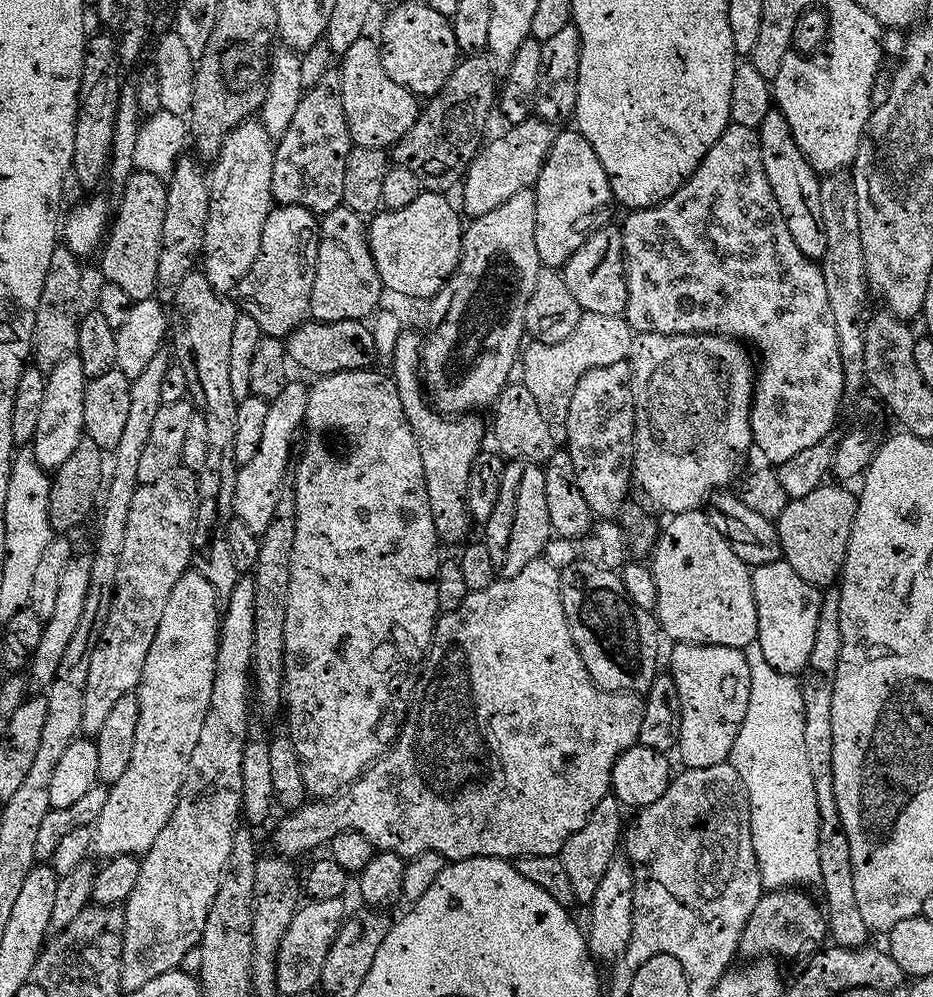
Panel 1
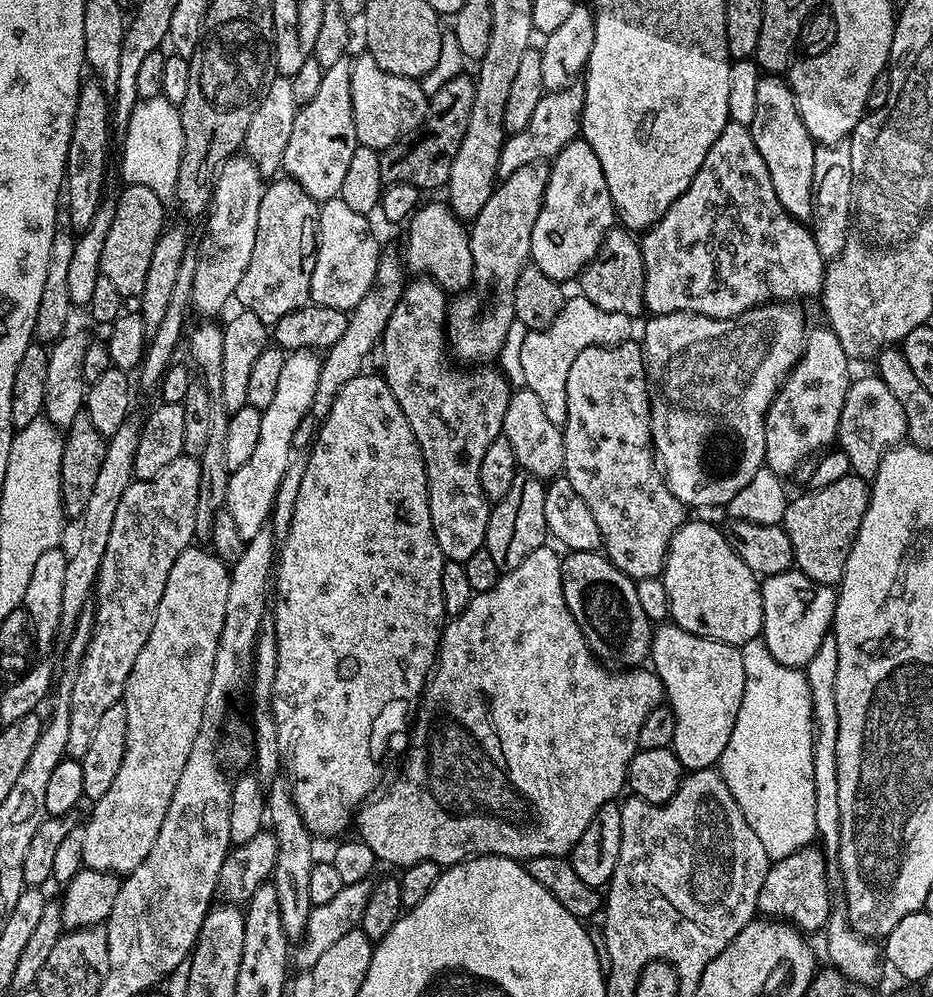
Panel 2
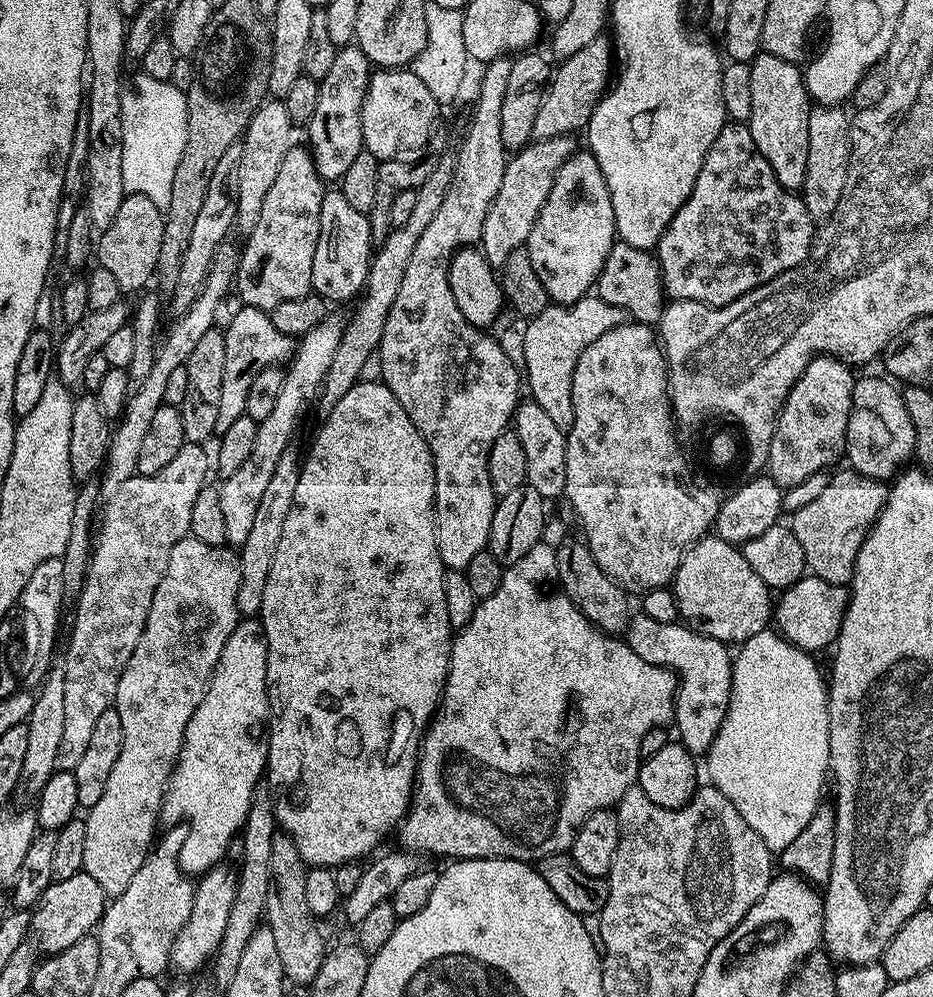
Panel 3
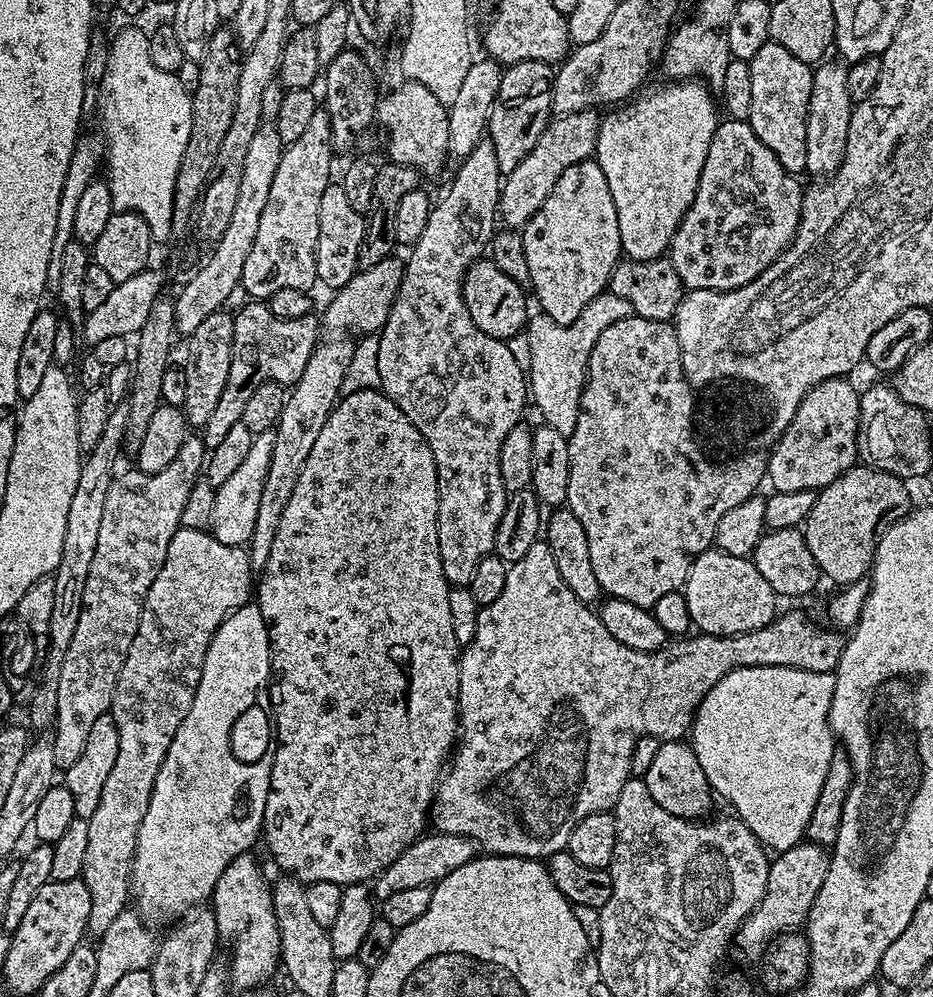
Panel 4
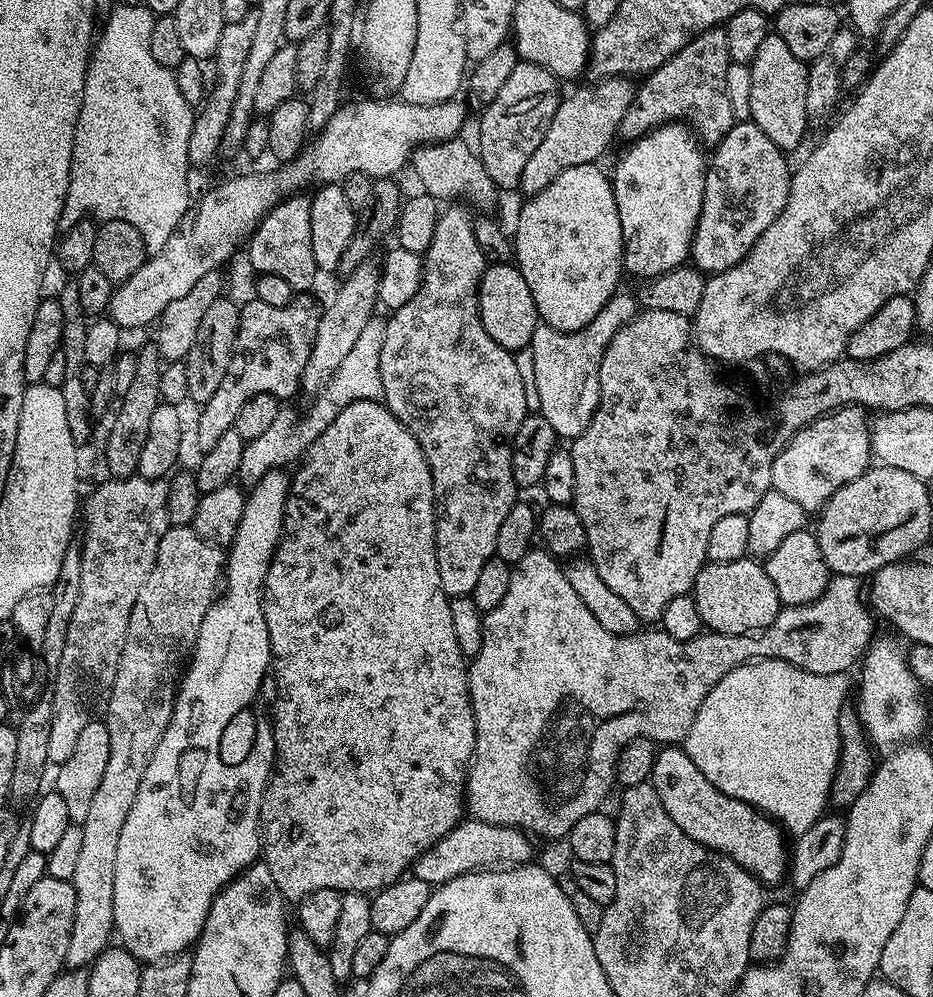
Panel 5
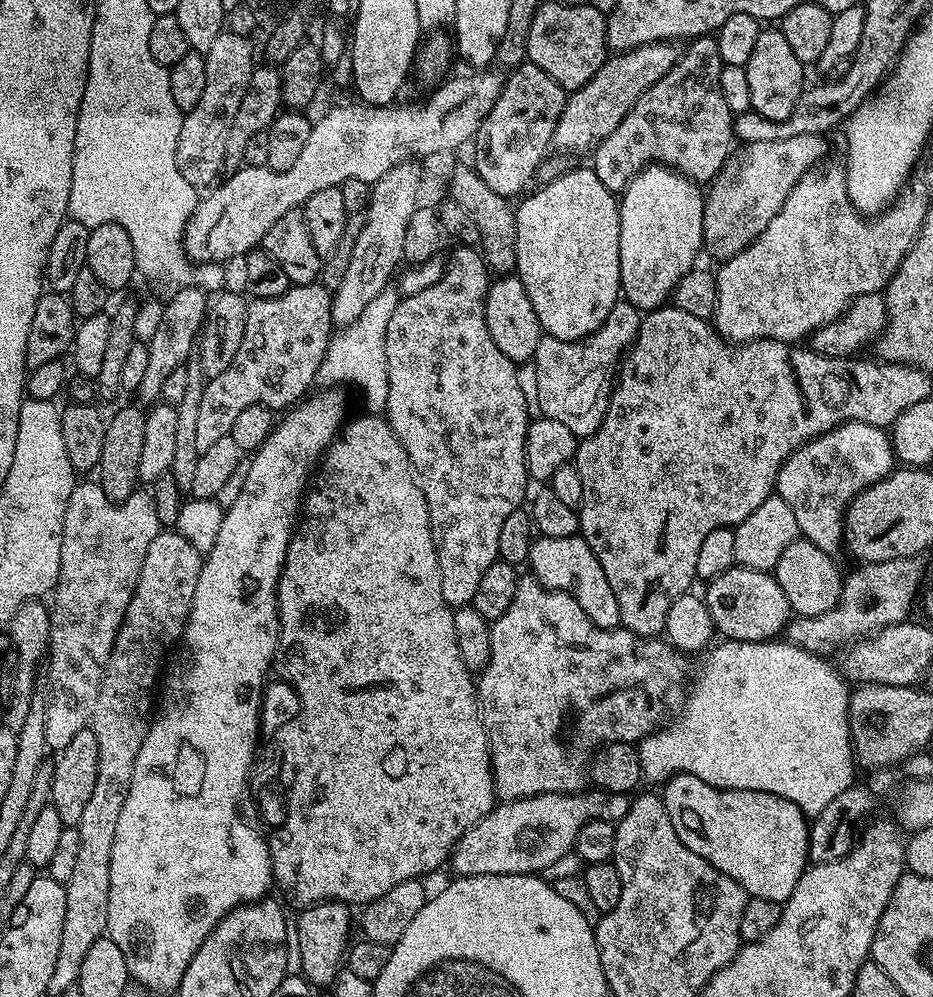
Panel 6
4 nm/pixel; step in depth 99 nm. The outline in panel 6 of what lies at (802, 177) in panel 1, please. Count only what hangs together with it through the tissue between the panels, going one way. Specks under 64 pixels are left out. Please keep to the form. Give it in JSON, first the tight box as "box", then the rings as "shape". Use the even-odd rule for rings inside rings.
{"box":[744,27,805,120],"shape":[[[765,27],[758,34],[758,42],[754,51],[750,53],[750,62],[744,67],[746,70],[746,83],[750,86],[751,111],[762,114],[771,120],[785,120],[790,118],[794,106],[800,95],[804,93],[805,65],[794,55],[794,49],[781,34],[779,27]]]}

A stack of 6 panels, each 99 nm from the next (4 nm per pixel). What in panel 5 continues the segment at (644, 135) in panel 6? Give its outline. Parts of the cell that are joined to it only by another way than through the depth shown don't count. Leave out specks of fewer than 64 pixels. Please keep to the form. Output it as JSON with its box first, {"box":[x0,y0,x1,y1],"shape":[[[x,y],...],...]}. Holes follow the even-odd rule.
{"box":[619,27,737,146],"shape":[[[723,27],[698,33],[678,50],[678,54],[639,81],[635,96],[621,120],[619,139],[631,142],[669,122],[683,122],[701,145],[715,146],[722,142],[724,135],[737,123],[734,110],[730,110],[730,97],[726,95],[726,70],[731,63],[730,46],[726,46]]]}

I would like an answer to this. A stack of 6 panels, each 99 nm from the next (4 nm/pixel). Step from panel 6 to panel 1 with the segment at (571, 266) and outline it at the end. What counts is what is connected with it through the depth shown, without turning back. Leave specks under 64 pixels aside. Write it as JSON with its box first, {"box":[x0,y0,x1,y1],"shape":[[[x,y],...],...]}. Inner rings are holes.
{"box":[534,131,614,269],"shape":[[[557,131],[554,142],[544,160],[542,170],[534,185],[536,194],[536,229],[534,242],[538,242],[538,258],[546,268],[563,269],[564,263],[586,242],[594,230],[609,223],[608,216],[614,209],[610,182],[598,154],[586,142],[581,132]]]}

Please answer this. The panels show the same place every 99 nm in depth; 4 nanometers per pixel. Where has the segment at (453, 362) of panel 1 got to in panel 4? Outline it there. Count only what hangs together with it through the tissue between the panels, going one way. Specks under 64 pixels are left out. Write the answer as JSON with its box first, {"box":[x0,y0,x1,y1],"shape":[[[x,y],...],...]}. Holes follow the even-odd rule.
{"box":[498,109,601,229],"shape":[[[588,109],[555,117],[546,126],[542,138],[538,138],[538,143],[534,145],[534,150],[530,150],[530,154],[522,158],[521,164],[514,166],[514,170],[503,177],[498,216],[505,229],[523,229],[524,225],[530,222],[530,218],[538,214],[538,206],[546,202],[550,190],[554,190],[554,182],[558,182],[566,166],[593,159],[601,119],[601,115],[595,109]]]}

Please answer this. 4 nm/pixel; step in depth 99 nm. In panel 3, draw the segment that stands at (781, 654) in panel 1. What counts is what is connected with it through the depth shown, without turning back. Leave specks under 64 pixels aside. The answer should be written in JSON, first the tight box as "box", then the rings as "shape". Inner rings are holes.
{"box":[774,574,849,654],"shape":[[[806,574],[779,593],[774,604],[775,627],[792,647],[801,648],[804,653],[817,654],[823,648],[831,649],[840,635],[840,624],[848,609],[849,595],[849,589],[845,585],[831,584],[817,576]]]}

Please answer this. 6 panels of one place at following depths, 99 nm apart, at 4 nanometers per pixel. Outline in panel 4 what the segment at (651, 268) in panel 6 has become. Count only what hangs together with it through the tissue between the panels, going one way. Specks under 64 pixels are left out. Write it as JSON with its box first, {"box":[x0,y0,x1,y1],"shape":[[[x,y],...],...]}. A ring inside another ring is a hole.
{"box":[594,79,718,260],"shape":[[[695,79],[667,83],[662,85],[661,88],[650,89],[651,87],[649,87],[647,90],[641,91],[631,102],[609,111],[612,113],[608,117],[605,115],[600,121],[594,159],[598,166],[602,166],[602,174],[606,174],[606,186],[610,186],[610,198],[614,198],[614,210],[618,214],[620,247],[623,255],[629,260],[658,260],[671,249],[674,234],[678,230],[686,210],[694,202],[694,194],[698,190],[702,166],[706,162],[706,150],[710,150],[710,138],[714,138],[714,130],[718,123],[718,115],[716,116],[716,108],[718,112],[717,101],[716,104],[712,101],[713,93],[703,83],[697,82]]]}

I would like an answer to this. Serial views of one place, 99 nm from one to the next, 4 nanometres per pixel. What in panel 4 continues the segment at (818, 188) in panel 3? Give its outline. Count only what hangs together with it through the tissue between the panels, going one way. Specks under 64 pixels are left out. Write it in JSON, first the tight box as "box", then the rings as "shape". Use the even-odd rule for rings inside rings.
{"box":[806,59,853,178],"shape":[[[825,59],[815,65],[812,73],[810,106],[806,118],[806,169],[809,173],[827,178],[838,170],[846,154],[853,103],[850,90],[846,90],[847,67],[839,59]]]}

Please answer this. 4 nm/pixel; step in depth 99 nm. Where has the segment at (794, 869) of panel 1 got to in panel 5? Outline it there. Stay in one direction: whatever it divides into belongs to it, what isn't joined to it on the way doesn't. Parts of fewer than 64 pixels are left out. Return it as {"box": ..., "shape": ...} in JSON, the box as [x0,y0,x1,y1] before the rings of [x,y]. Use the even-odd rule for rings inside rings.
{"box":[682,659,849,837],"shape":[[[753,659],[750,664],[743,664],[730,670],[730,674],[726,674],[726,678],[722,678],[722,682],[718,682],[718,686],[714,686],[714,690],[710,690],[710,694],[706,694],[706,698],[690,726],[688,735],[682,741],[684,752],[690,754],[694,766],[698,766],[698,770],[702,770],[702,774],[706,774],[710,783],[718,790],[722,790],[722,794],[726,794],[730,798],[738,798],[742,802],[754,806],[759,812],[771,817],[785,833],[791,834],[793,837],[801,836],[806,830],[810,830],[810,826],[814,826],[814,822],[818,822],[820,817],[825,815],[826,809],[829,807],[830,782],[834,778],[834,770],[840,753],[838,714],[846,704],[844,695],[848,692],[848,679],[849,677],[843,672],[810,674],[798,666],[788,664],[785,660]]]}

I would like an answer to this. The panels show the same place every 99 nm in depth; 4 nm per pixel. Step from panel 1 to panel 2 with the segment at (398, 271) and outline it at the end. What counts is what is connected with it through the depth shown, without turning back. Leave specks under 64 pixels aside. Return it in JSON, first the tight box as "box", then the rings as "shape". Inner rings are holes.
{"box":[402,203,474,294],"shape":[[[421,203],[407,221],[407,228],[408,241],[404,244],[402,256],[409,269],[412,267],[416,274],[427,273],[448,294],[459,294],[471,289],[474,258],[468,241],[469,233],[465,221],[453,215],[447,203]]]}

